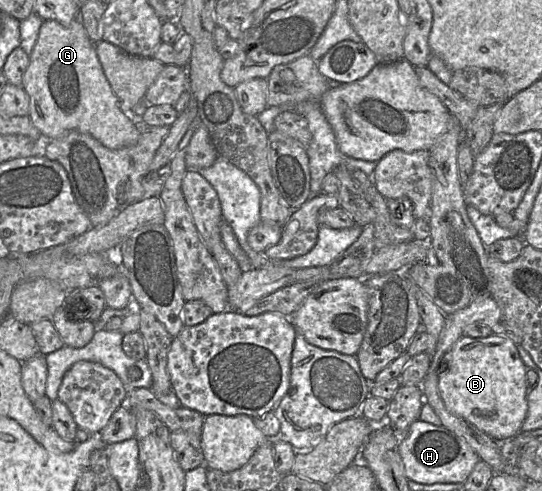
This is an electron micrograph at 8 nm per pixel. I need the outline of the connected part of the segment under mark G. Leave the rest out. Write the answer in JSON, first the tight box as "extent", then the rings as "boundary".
{"extent":[21,18,141,150],"boundary":[[[80,18],[64,26],[55,20],[43,20],[35,46],[29,56],[29,65],[21,87],[29,97],[29,117],[33,125],[46,140],[61,137],[69,131],[88,134],[105,147],[116,150],[136,144],[141,126],[137,120],[123,110],[119,98],[114,94],[96,53],[96,43],[88,36]]]}

